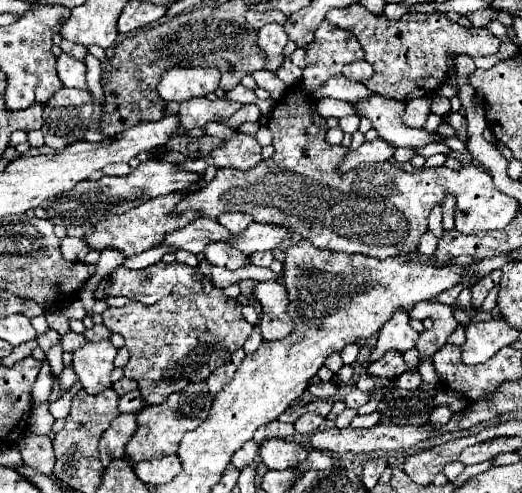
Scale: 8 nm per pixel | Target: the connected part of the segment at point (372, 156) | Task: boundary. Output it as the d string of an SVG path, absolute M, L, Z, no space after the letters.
M375 138L373 142L361 144L357 150L349 150L343 164L341 164L341 172L347 172L347 170L355 168L361 162L385 162L385 160L391 160L393 152L395 152L395 148L389 142L385 142L381 138Z

